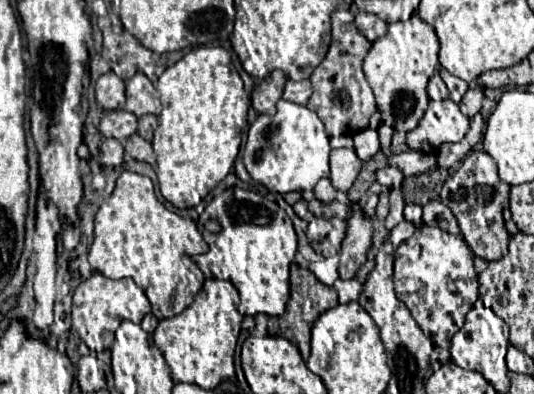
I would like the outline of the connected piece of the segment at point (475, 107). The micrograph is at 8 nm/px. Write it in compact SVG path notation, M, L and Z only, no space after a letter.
M469 88L459 106L467 118L473 118L481 110L481 102L483 102L483 90L481 88Z

